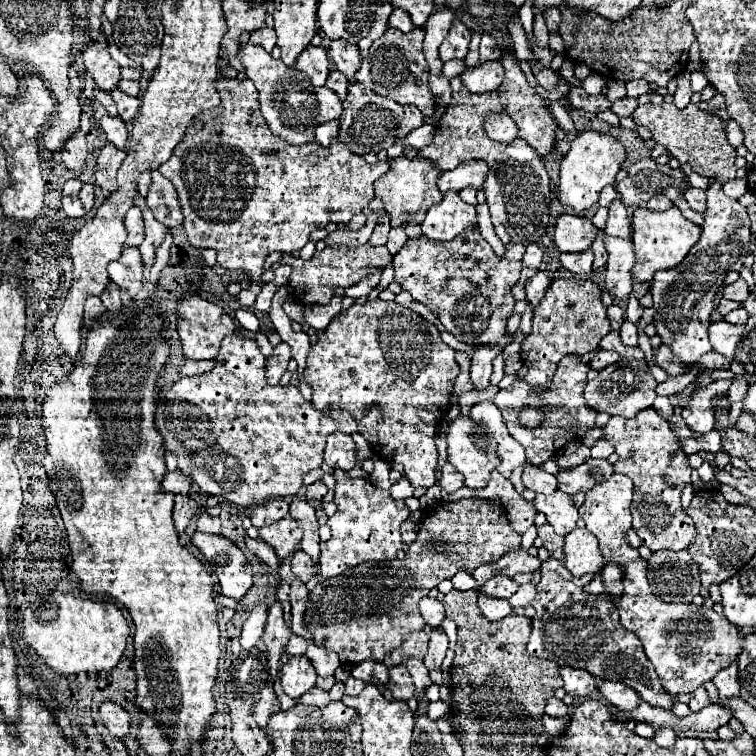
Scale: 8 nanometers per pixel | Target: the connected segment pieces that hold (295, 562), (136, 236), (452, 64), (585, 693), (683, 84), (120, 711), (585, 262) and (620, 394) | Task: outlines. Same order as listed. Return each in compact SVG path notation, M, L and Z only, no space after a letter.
M296 550L292 554L292 560L290 560L290 566L292 566L292 572L302 580L302 582L308 582L316 576L316 570L318 566L314 566L314 562L310 562L310 558L306 558L306 554L302 550Z
M132 206L126 216L124 216L124 226L128 230L128 240L126 246L140 246L144 240L144 220L140 208Z
M450 60L450 62L446 62L446 64L444 64L442 74L444 74L446 78L460 76L460 74L462 74L462 66L466 66L466 64L464 64L464 60Z
M564 666L560 668L560 676L564 680L564 690L574 698L588 698L596 692L596 678L586 674L586 670Z
M682 72L678 76L678 90L674 94L674 104L676 108L684 108L688 102L690 102L690 96L692 96L692 90L690 90L690 72Z
M106 700L102 706L100 706L100 716L102 716L102 722L104 726L108 728L108 732L116 738L124 738L130 734L130 726L132 726L132 716L122 708L118 706L116 702L110 702Z
M586 250L584 254L562 254L560 262L566 270L578 274L578 276L586 276L592 272L592 250Z
M620 358L616 364L606 366L600 370L600 374L588 382L584 390L584 398L588 406L594 406L598 412L616 414L622 418L634 418L640 410L646 410L654 404L656 398L656 386L658 382L650 374L650 366L646 360L634 360L634 358Z

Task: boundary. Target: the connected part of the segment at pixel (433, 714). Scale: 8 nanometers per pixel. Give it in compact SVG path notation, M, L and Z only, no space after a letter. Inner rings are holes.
M441 700L436 702L430 702L428 711L427 711L427 716L431 720L436 721L446 714L448 708L449 708L449 704L446 704Z

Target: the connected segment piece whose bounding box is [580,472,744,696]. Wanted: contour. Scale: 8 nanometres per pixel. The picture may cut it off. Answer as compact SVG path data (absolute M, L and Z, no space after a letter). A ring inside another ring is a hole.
M614 472L612 478L586 492L586 500L580 506L580 518L584 518L586 528L596 536L606 564L618 564L622 568L624 592L618 602L620 624L642 640L644 654L654 664L662 688L670 696L690 694L738 660L738 654L744 650L744 636L738 626L730 624L714 610L694 604L666 604L650 592L646 580L648 562L626 540L626 532L632 522L632 488L634 484L628 476Z

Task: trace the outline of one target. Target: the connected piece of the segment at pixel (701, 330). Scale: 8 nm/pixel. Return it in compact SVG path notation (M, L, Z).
M712 182L706 194L708 206L704 212L700 240L676 268L658 270L650 286L656 310L656 334L662 338L662 342L672 346L674 354L678 354L678 358L682 358L686 364L698 362L702 354L712 350L712 344L708 340L708 326L712 324L710 314L714 310L716 292L724 284L728 272L740 272L744 266L744 254L750 246L750 220L746 208L738 200L728 198L722 192L720 182Z

